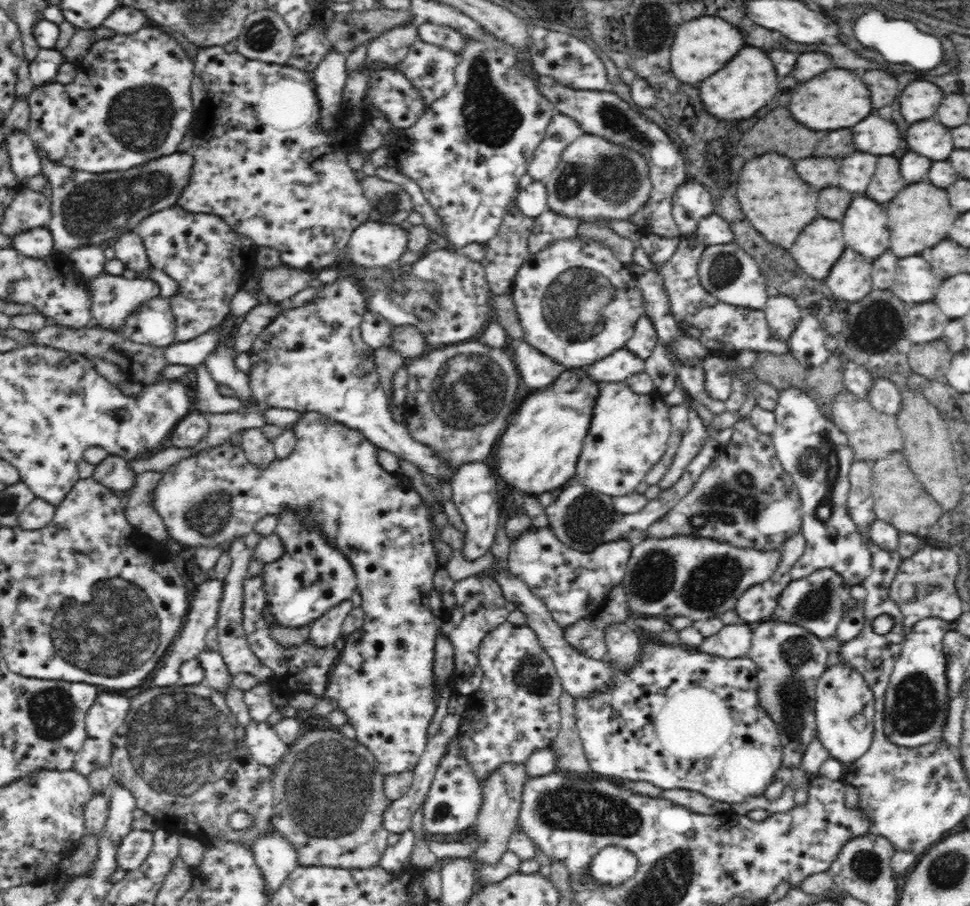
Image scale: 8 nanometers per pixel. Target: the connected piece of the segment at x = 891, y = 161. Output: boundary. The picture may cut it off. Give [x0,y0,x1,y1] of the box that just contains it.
[866,156,906,202]

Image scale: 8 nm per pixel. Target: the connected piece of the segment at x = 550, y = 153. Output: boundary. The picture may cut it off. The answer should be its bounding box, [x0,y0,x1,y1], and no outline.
[527,114,583,181]

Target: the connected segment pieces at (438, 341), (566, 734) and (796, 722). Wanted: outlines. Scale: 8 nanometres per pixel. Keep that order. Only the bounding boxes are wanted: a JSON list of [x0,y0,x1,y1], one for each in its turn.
[[353,245,491,347],[553,689,592,774],[747,620,829,800]]

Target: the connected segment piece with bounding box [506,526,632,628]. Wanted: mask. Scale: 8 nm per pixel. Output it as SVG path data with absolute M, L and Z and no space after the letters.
M532 526L526 532L522 532L516 539L511 541L510 552L506 564L511 573L520 577L528 585L533 593L547 605L548 611L557 624L566 628L580 619L592 619L603 613L604 604L608 591L616 585L620 585L627 572L632 543L628 540L618 540L601 544L592 553L584 554L567 547L556 534L548 527Z

